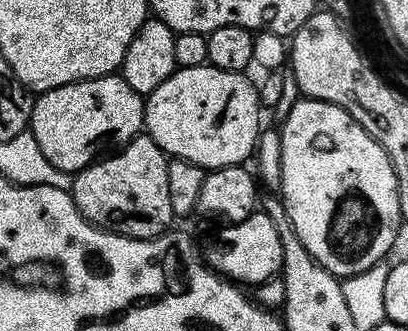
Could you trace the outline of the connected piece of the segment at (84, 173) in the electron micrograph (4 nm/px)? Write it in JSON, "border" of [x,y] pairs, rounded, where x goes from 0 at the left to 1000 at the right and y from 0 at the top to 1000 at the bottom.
{"border":[[[336,411],[306,441],[314,444],[289,456],[277,477],[228,483],[218,502],[194,517],[176,544],[176,601],[206,662],[243,683],[248,695],[272,695],[277,707],[311,719],[390,719],[419,686],[412,680],[426,671],[409,532],[414,468],[402,462],[402,450],[375,417],[360,411]]]}

